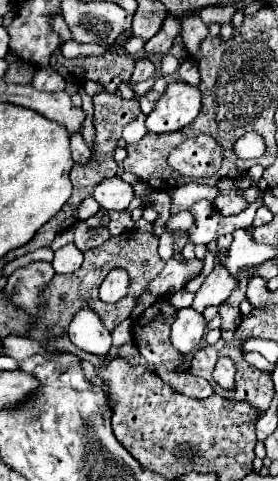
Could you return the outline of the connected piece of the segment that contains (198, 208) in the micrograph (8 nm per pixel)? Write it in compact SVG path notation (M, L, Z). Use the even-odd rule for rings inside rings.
M206 199L199 200L191 206L191 214L195 218L193 226L189 228L189 238L193 244L209 244L217 240L221 234L235 232L239 228L247 230L253 224L255 210L261 202L251 202L243 212L235 216L221 216L213 210L211 202Z

